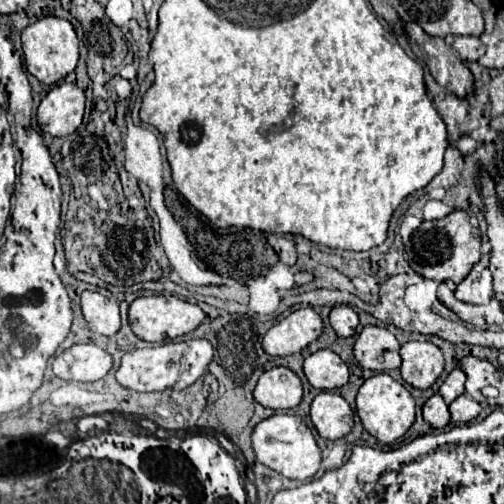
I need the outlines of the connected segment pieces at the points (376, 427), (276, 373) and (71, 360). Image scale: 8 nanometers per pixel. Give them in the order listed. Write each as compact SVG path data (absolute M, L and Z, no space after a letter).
M376 374L360 386L358 396L356 396L356 412L358 412L364 428L374 438L378 438L380 442L386 442L386 444L404 436L406 430L416 420L416 404L414 404L412 394L402 384L398 384L394 378L390 378L388 374Z
M272 368L256 384L254 398L272 410L290 410L302 400L302 382L290 368Z
M76 344L54 360L54 374L72 382L96 382L102 380L114 366L112 356L96 344Z

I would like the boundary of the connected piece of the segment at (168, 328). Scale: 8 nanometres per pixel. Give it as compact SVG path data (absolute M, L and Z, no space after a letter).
M164 294L164 296L142 296L142 298L136 298L132 304L130 304L130 310L128 310L128 316L130 316L130 328L132 332L146 340L146 342L156 342L156 344L162 344L164 338L172 340L172 338L178 338L178 336L184 336L192 330L196 330L202 320L204 320L204 312L196 306L196 304L190 304L178 296L172 296L172 294Z

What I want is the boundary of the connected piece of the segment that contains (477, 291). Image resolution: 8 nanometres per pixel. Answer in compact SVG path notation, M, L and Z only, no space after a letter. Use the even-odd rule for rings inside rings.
M482 256L482 260L472 268L472 272L458 284L456 298L470 304L488 304L494 298L488 256Z

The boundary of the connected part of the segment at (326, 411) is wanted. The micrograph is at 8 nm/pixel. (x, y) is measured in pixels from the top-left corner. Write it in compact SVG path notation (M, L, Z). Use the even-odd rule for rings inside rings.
M320 392L310 410L310 418L318 430L318 434L326 440L338 440L344 438L354 424L354 412L350 404L334 392Z

